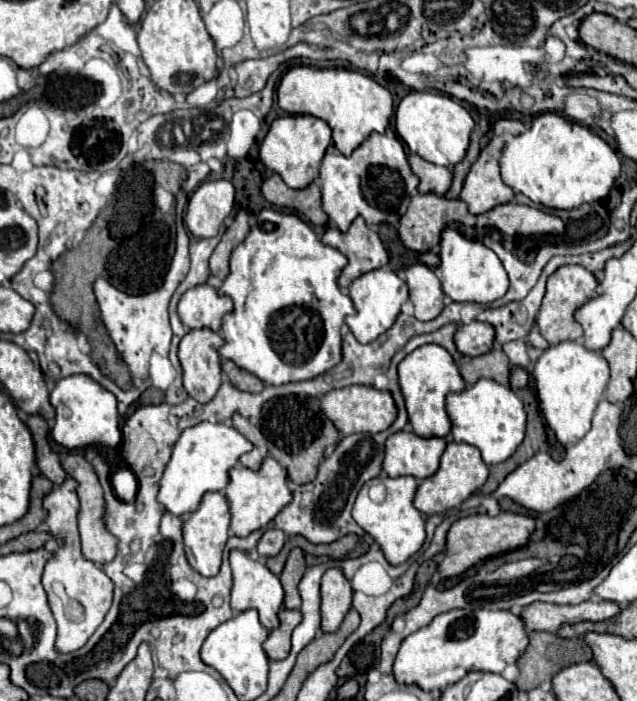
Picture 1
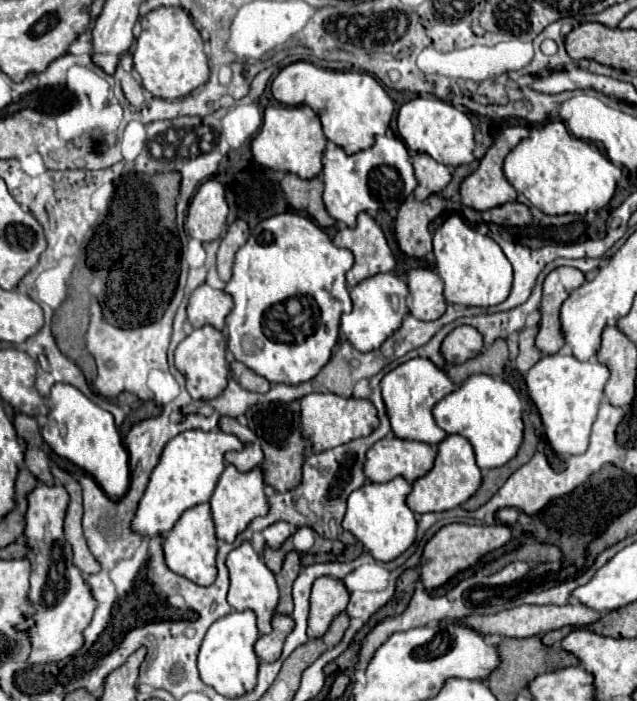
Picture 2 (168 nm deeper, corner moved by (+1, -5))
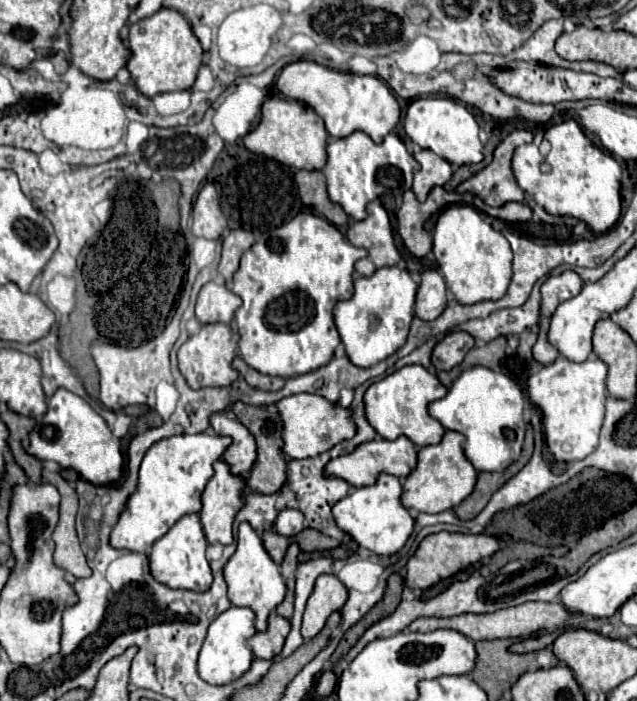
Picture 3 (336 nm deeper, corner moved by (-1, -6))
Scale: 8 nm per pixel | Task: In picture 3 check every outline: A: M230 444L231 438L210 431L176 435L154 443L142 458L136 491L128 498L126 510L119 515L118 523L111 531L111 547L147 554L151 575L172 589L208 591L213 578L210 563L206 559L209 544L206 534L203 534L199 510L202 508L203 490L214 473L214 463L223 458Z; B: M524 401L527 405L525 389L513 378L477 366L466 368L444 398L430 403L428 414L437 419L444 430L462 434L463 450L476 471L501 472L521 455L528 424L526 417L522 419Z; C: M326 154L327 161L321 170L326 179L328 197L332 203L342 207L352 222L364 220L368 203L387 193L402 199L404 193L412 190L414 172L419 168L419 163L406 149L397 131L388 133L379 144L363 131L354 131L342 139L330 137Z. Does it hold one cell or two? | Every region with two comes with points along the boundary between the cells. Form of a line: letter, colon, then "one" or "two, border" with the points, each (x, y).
A: two, border (198, 513), (187, 512), (184, 514), (150, 547), (148, 554)
B: one
C: one

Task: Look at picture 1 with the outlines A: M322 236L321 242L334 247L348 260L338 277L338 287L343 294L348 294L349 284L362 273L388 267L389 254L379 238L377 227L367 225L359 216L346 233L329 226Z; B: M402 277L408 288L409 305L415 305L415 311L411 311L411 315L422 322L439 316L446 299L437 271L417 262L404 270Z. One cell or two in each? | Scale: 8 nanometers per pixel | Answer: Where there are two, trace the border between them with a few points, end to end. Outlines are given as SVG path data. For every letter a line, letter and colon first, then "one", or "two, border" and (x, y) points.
A: one
B: one

